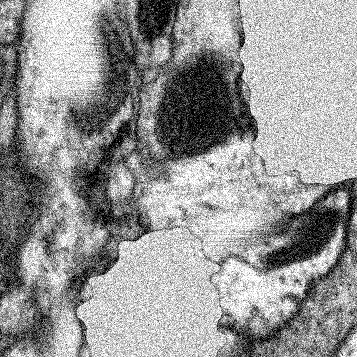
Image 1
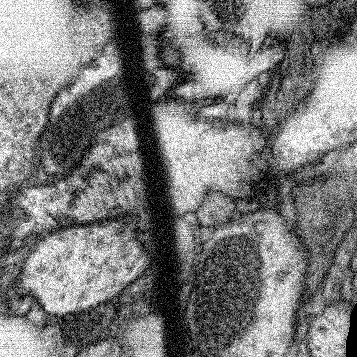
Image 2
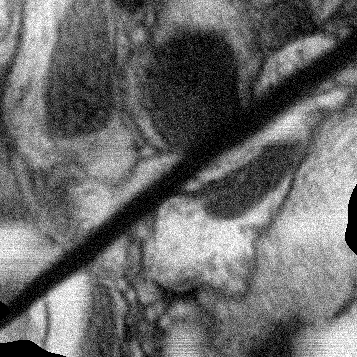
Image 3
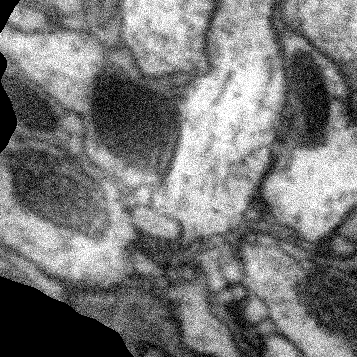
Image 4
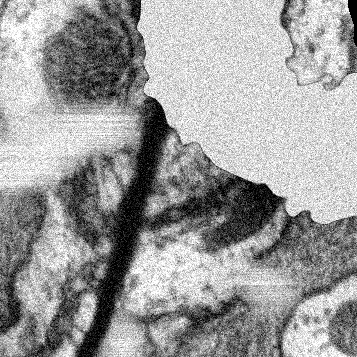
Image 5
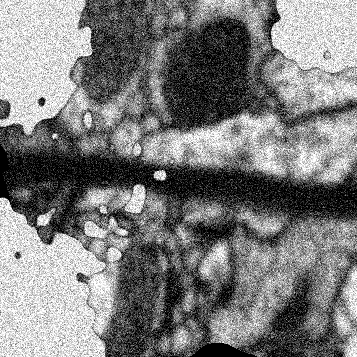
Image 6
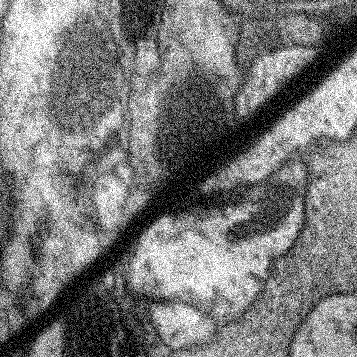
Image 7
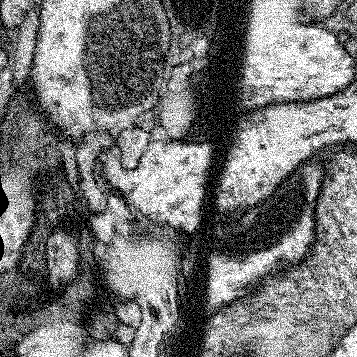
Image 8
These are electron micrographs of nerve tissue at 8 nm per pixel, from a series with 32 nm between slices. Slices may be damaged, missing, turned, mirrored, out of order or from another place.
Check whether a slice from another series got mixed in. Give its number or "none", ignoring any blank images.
none

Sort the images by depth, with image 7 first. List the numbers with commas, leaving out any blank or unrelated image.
7, 1, 5, 4, 8, 6, 3, 2

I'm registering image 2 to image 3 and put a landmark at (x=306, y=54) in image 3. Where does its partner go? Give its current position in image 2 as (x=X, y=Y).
(x=78, y=296)

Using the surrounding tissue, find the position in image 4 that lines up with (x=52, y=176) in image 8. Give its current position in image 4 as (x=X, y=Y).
(x=143, y=308)

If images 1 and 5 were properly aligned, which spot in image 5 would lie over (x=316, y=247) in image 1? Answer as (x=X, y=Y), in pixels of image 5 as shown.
(x=260, y=221)

